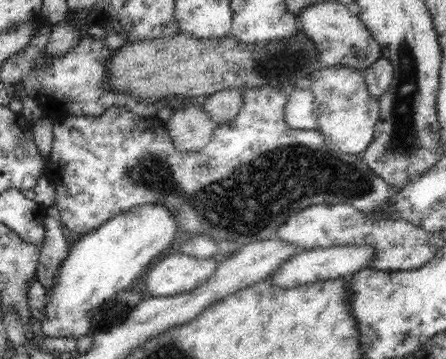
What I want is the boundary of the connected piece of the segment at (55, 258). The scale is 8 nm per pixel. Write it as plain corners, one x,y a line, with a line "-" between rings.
53,205
45,209
44,229
46,229
46,239
42,246
38,247
40,257
37,266
36,278
44,286
47,292
52,290
52,286
58,282
60,274
60,264
69,254
68,244
65,240
68,235
62,231
63,224
60,223
60,212

